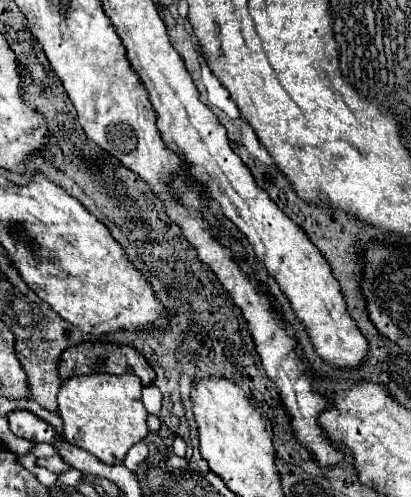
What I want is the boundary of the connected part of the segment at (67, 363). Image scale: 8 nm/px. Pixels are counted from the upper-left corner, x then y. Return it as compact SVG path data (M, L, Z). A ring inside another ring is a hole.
M82 342L64 350L60 360L60 376L72 378L80 374L108 372L108 374L136 374L142 386L154 384L156 372L132 346L114 346L106 342Z

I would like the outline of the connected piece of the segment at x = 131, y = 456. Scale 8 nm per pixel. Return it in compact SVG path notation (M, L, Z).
M138 442L136 446L130 448L130 452L128 452L126 460L124 460L124 466L126 466L130 472L138 474L138 472L142 470L142 464L146 462L146 458L148 458L148 446L146 446L144 442Z

